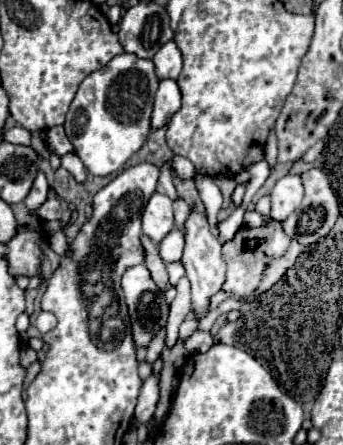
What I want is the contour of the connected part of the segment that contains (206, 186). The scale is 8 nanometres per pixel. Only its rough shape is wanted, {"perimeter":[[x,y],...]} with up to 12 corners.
{"perimeter":[[197,175],[199,197],[207,207],[213,235],[217,229],[217,211],[223,203],[221,191],[207,175]]}

